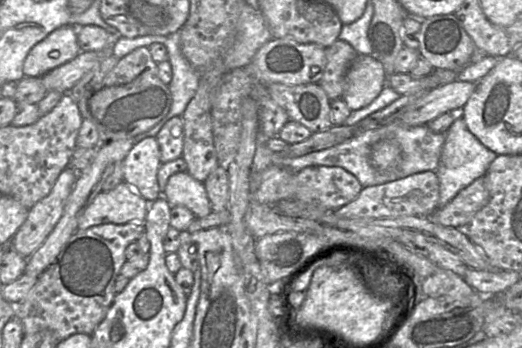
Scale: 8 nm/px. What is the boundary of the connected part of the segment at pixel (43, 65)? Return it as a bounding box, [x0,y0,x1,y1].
[23,25,80,77]

